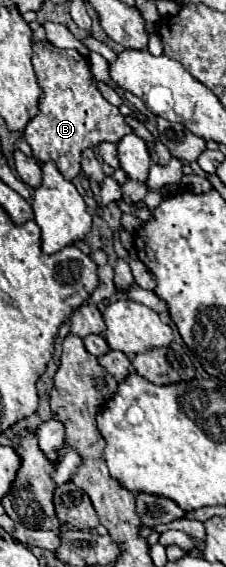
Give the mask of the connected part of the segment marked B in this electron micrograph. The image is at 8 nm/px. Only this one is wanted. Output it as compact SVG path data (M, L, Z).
M47 40L35 42L33 50L33 68L43 90L43 106L37 106L39 114L28 122L24 139L39 162L53 160L59 172L73 180L81 172L81 152L87 146L93 148L101 142L117 144L131 128L123 122L121 112L91 86L89 62L77 50L61 50Z

